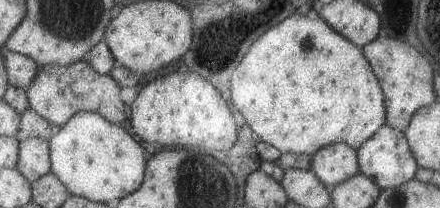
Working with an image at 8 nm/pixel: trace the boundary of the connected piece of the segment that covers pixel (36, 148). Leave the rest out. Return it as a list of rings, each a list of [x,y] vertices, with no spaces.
[[[28,138],[21,141],[19,162],[16,168],[31,183],[52,172],[51,143],[44,138]]]

